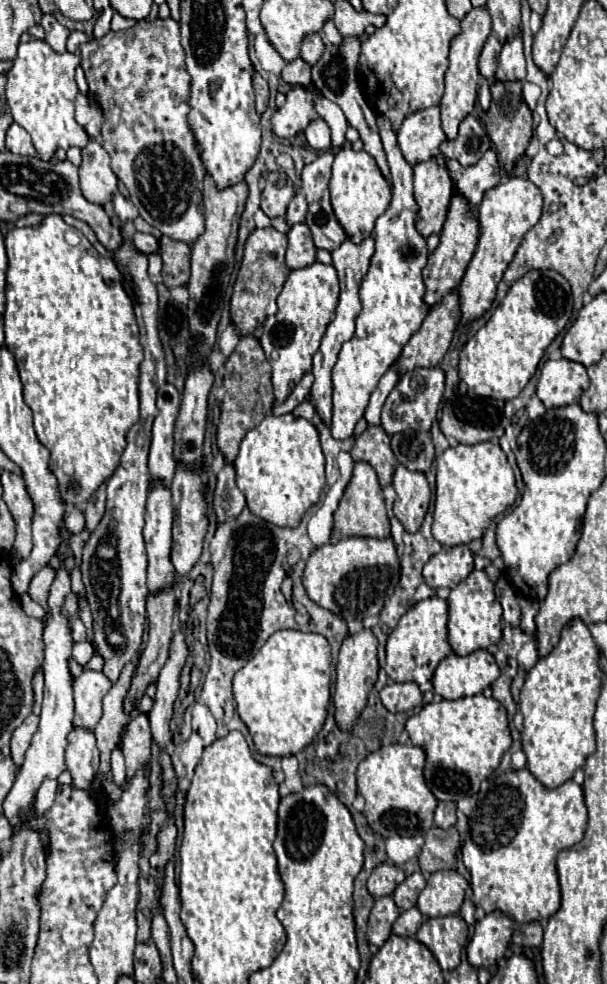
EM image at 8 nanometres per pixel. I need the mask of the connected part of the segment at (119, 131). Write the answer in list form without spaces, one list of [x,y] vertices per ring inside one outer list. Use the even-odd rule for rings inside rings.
[[[158,18],[154,22],[138,22],[134,28],[108,32],[104,38],[92,38],[80,46],[82,70],[86,74],[90,94],[102,108],[102,146],[110,154],[112,170],[130,192],[130,200],[140,216],[158,228],[164,236],[192,244],[204,232],[204,212],[200,202],[200,186],[204,180],[204,162],[196,150],[196,138],[188,130],[188,94],[190,78],[184,66],[184,48],[180,44],[180,26],[174,18]]]

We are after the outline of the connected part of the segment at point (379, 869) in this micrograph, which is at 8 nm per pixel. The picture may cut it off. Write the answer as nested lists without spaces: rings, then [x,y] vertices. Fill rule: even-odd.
[[[378,864],[370,878],[368,878],[368,892],[374,896],[374,898],[380,898],[380,896],[392,896],[394,894],[394,888],[404,882],[404,870],[394,866],[394,864]]]

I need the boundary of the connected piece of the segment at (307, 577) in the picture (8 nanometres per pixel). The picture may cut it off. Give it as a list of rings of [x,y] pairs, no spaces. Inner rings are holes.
[[[352,536],[336,544],[318,546],[304,570],[304,588],[308,596],[322,608],[342,616],[346,622],[362,622],[368,616],[374,616],[382,610],[384,600],[400,582],[400,558],[398,548],[388,538],[362,538]],[[392,586],[392,588],[390,588]]]

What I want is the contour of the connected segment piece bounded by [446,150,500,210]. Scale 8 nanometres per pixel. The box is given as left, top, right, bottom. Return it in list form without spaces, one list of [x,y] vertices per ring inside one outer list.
[[[488,150],[474,166],[460,166],[456,160],[448,160],[448,170],[454,182],[454,190],[464,196],[468,206],[476,210],[486,190],[500,184],[500,168],[494,150]]]

